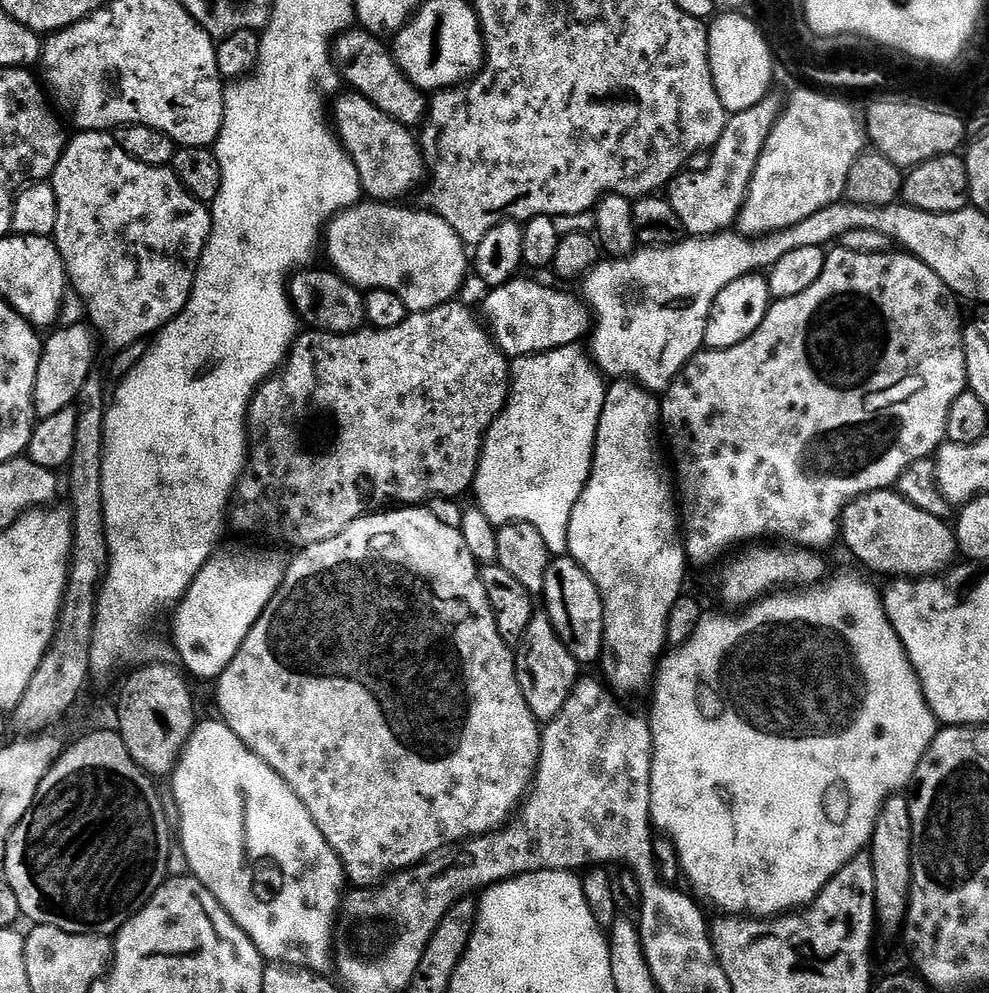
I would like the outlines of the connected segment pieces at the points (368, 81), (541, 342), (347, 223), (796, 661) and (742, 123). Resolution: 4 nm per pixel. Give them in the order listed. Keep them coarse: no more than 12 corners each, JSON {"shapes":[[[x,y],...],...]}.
{"shapes":[[[367,30],[334,44],[349,89],[405,126],[429,110],[389,45]],[[536,280],[491,289],[483,319],[509,358],[581,343],[583,299]],[[361,202],[326,226],[333,269],[409,313],[453,303],[470,252],[431,210]],[[860,576],[704,618],[652,823],[723,913],[803,909],[938,731]],[[775,94],[729,115],[712,161],[666,198],[689,237],[737,223],[781,113]]]}

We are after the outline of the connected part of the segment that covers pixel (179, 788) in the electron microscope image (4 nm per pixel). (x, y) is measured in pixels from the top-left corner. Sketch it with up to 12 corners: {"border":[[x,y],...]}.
{"border":[[216,718],[170,778],[187,871],[324,970],[344,863]]}

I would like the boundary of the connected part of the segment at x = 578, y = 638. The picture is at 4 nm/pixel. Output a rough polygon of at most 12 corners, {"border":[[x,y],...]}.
{"border":[[578,561],[546,570],[543,607],[576,663],[601,659],[604,599]]}

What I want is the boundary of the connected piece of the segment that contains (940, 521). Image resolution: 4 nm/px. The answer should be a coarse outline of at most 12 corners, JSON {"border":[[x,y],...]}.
{"border":[[896,490],[844,508],[842,544],[887,578],[957,563],[947,519]]}

